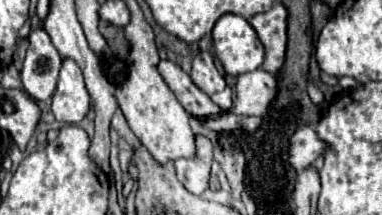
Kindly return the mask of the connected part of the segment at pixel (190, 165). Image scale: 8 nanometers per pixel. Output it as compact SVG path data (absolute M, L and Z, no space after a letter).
M197 134L195 136L195 158L175 160L179 182L193 194L203 194L209 188L209 172L213 162L213 142Z

